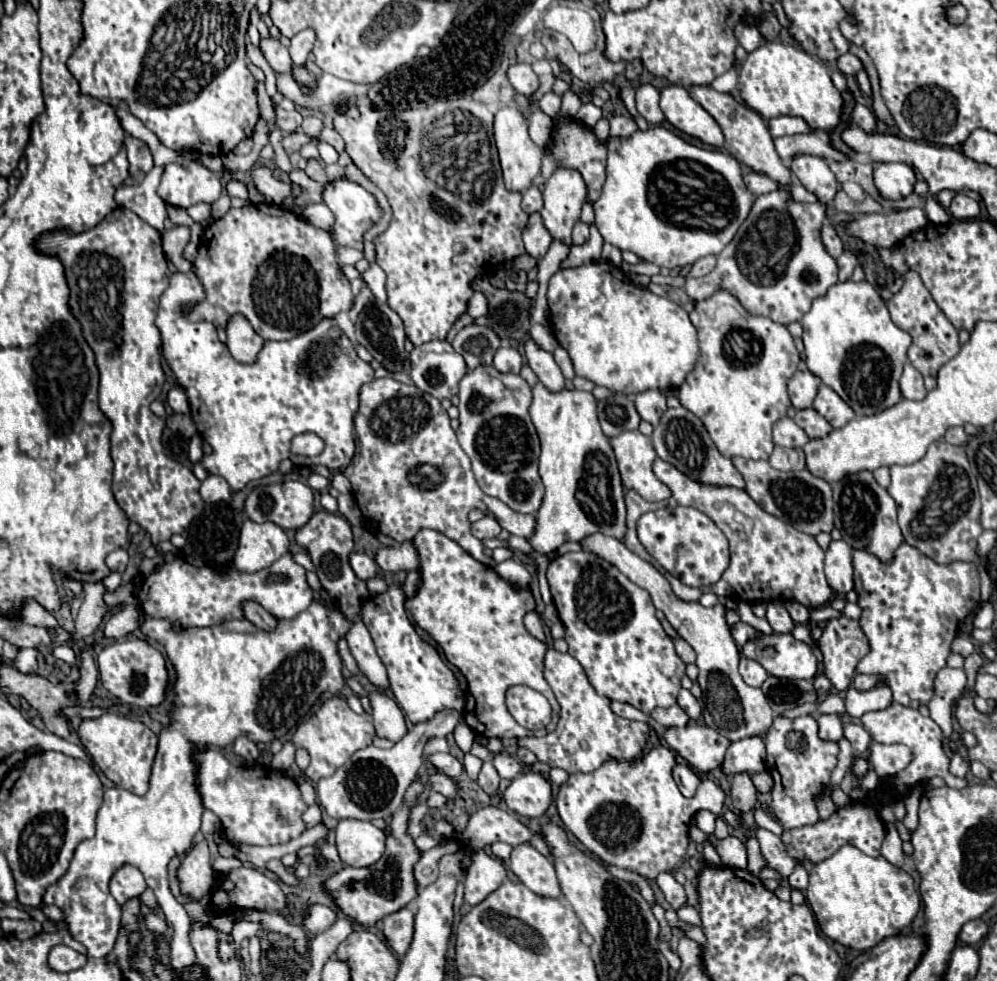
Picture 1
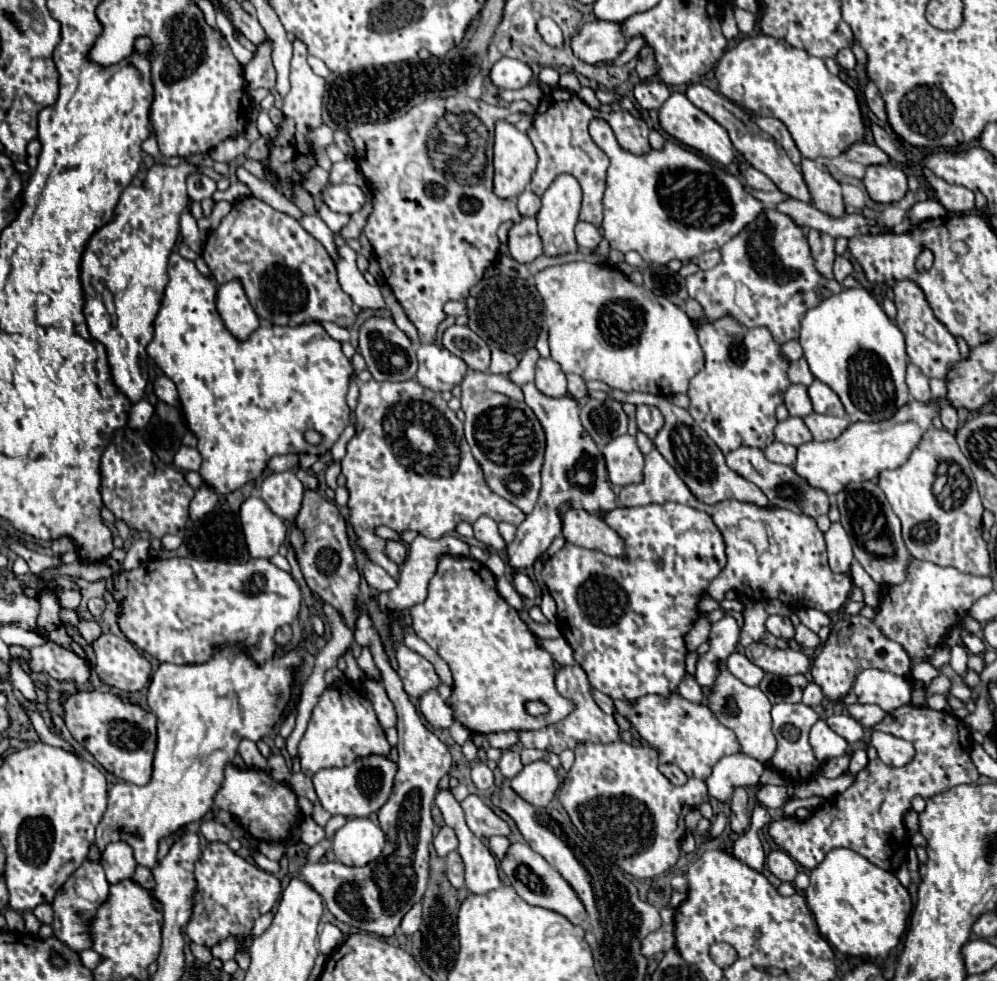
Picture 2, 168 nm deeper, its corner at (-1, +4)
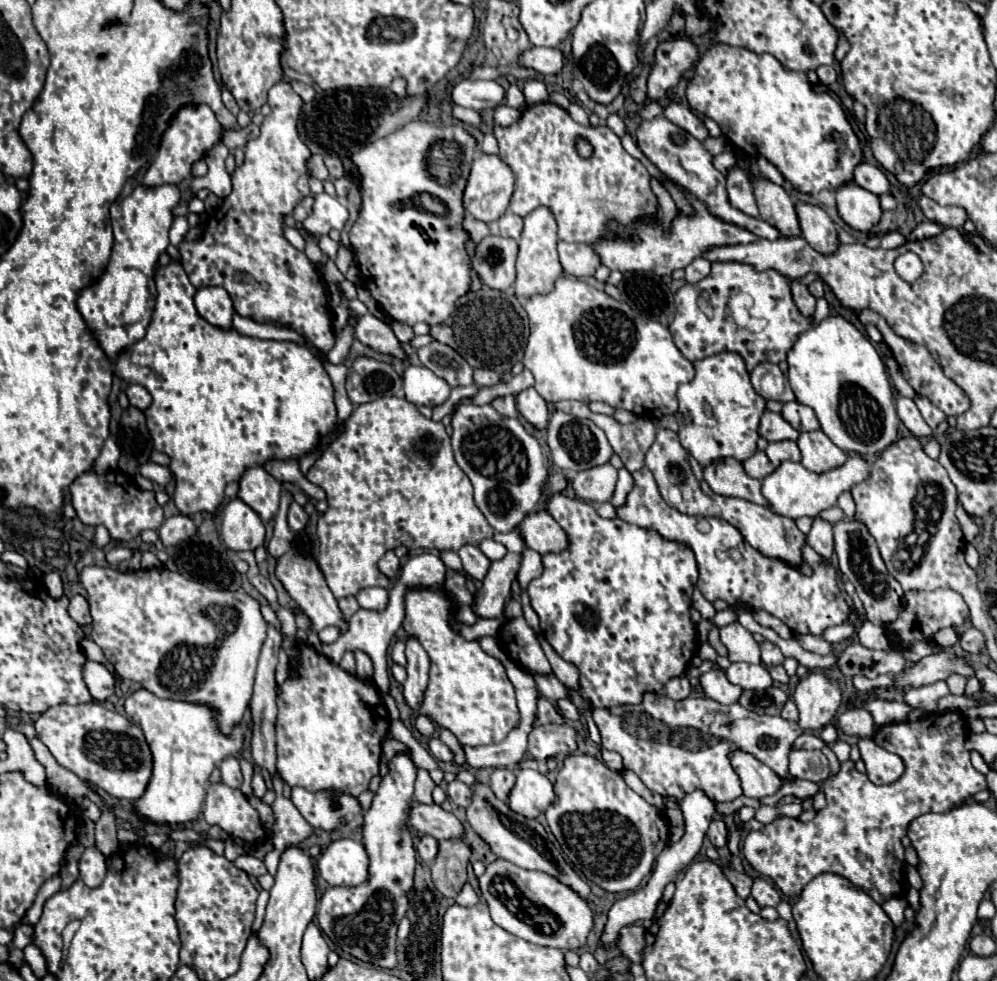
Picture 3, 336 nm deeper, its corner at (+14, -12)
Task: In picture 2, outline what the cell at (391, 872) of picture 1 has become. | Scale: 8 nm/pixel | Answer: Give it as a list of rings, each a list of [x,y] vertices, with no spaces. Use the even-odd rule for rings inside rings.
[[[361,610],[357,628],[355,628],[355,642],[359,646],[371,646],[373,660],[383,676],[383,686],[395,704],[397,710],[397,732],[399,732],[399,770],[395,776],[393,792],[387,804],[379,810],[379,826],[387,834],[387,844],[383,854],[363,866],[345,866],[341,862],[317,862],[305,864],[299,870],[303,882],[307,882],[325,902],[329,912],[359,930],[373,932],[379,936],[393,936],[395,928],[401,924],[405,912],[423,898],[423,892],[429,882],[429,842],[433,832],[433,818],[431,818],[431,804],[435,800],[435,790],[439,780],[451,768],[451,754],[447,746],[425,728],[423,720],[417,716],[415,706],[409,702],[409,696],[403,690],[403,684],[397,672],[391,668],[377,632],[373,630],[373,622],[367,616],[367,610]]]

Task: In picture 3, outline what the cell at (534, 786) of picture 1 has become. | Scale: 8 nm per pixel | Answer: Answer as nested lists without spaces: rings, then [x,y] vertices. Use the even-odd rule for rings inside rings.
[[[522,768],[516,774],[516,784],[510,792],[508,806],[526,818],[538,818],[554,798],[556,794],[552,782],[544,774]]]

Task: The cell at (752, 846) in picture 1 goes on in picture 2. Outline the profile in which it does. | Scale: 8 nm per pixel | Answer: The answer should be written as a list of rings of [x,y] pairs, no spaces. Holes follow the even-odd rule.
[[[735,788],[733,796],[731,796],[729,824],[731,824],[731,830],[735,834],[743,834],[751,824],[751,816],[749,816],[749,810],[747,810],[747,790],[745,788]]]

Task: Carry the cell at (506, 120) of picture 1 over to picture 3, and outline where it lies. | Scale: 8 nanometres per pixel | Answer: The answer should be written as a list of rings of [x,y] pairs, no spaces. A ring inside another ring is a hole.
[[[480,152],[476,156],[476,160],[472,162],[470,176],[468,176],[468,182],[466,182],[466,188],[464,188],[464,210],[468,214],[472,214],[476,220],[490,224],[506,212],[512,192],[514,192],[512,170],[498,156],[488,156],[488,154]]]

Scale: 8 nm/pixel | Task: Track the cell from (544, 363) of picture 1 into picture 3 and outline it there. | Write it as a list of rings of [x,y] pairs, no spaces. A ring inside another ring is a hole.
[[[534,388],[522,390],[516,396],[516,408],[518,408],[520,416],[530,426],[534,426],[536,430],[546,430],[546,426],[548,426],[548,406],[546,406],[546,400]]]

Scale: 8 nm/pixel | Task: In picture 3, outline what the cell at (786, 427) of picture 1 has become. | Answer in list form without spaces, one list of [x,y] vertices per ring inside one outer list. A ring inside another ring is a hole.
[[[782,440],[782,442],[770,442],[766,448],[766,456],[770,458],[770,462],[774,466],[780,466],[784,460],[792,460],[792,462],[800,462],[800,450],[796,446],[796,442],[790,440]]]

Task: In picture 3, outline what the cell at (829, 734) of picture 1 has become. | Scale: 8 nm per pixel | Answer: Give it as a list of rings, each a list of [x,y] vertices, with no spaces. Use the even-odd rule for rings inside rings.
[[[792,750],[790,776],[812,780],[812,782],[826,780],[830,776],[828,758],[822,754],[822,750]]]

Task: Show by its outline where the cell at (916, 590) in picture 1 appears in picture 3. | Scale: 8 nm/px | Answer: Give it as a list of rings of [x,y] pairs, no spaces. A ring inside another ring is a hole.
[[[932,590],[932,592],[908,592],[906,594],[906,606],[900,612],[898,620],[890,624],[890,636],[896,644],[906,646],[914,640],[926,640],[932,638],[934,632],[938,632],[944,626],[960,628],[964,620],[968,618],[968,606],[964,598],[954,590]]]

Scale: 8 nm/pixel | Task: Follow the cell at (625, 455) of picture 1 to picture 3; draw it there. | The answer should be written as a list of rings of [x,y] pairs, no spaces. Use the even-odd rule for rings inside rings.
[[[602,464],[602,466],[590,468],[590,470],[578,472],[570,480],[570,486],[574,488],[576,498],[602,504],[612,498],[616,480],[618,480],[618,470],[612,464]]]

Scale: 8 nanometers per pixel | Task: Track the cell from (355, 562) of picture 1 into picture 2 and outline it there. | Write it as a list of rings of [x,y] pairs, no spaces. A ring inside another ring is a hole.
[[[367,560],[365,562],[365,568],[363,568],[363,574],[365,574],[365,580],[369,582],[371,588],[375,588],[377,592],[385,592],[385,590],[393,590],[397,586],[397,582],[375,562]]]

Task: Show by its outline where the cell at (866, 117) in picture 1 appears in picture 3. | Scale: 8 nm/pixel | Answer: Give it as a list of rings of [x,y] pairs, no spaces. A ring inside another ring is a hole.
[[[922,196],[918,200],[918,206],[922,208],[922,212],[926,214],[928,220],[932,220],[932,222],[936,222],[940,226],[960,228],[968,218],[964,208],[960,208],[960,206],[940,206],[938,202],[934,202],[934,200],[926,198],[926,196]]]

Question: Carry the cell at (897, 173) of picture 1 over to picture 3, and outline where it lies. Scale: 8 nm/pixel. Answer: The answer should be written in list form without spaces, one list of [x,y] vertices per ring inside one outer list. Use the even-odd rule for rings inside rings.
[[[846,184],[836,192],[836,208],[840,218],[858,232],[868,232],[882,216],[878,196],[858,184]]]

